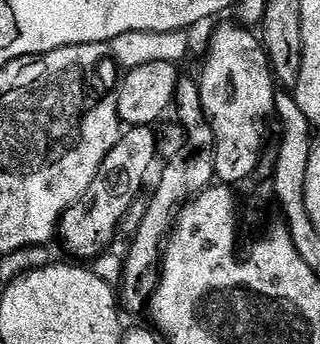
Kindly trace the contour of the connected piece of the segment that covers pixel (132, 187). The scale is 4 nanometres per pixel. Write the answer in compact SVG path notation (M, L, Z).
M150 126L130 127L123 134L114 149L104 159L96 179L88 186L87 192L65 211L58 224L60 239L77 257L93 259L103 253L128 210L140 196L140 189L154 163L157 161L157 134Z

